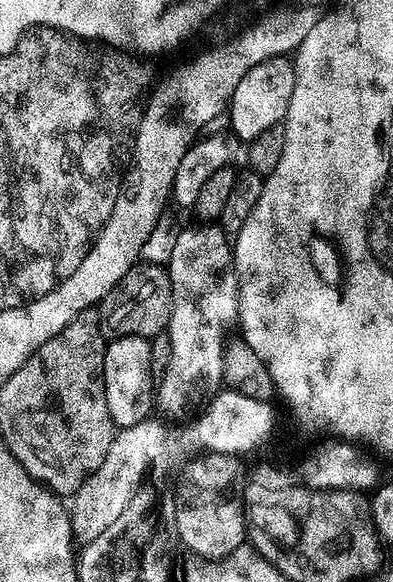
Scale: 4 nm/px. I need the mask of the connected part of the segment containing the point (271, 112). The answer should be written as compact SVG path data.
M273 56L252 66L252 70L240 78L228 105L233 135L239 141L249 142L260 138L264 130L279 127L285 121L288 102L292 102L293 85L294 65L286 56Z

